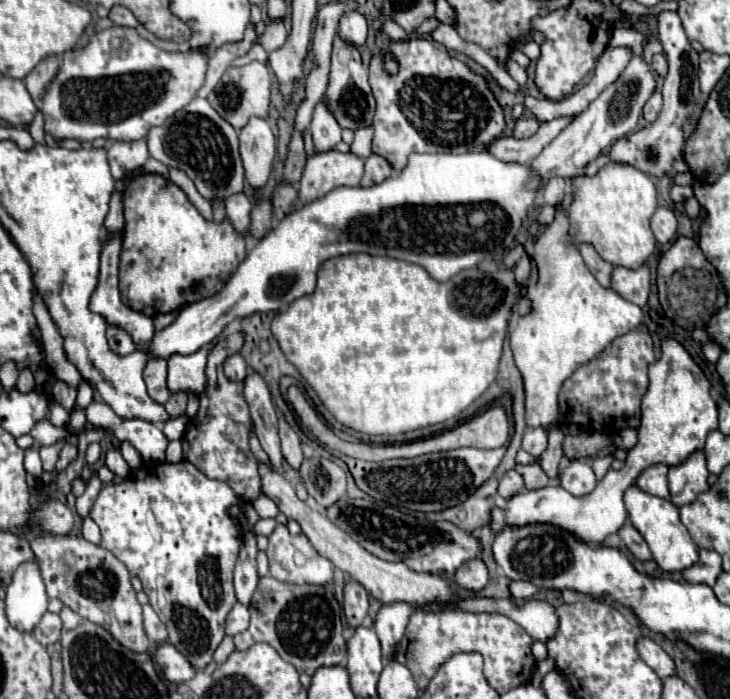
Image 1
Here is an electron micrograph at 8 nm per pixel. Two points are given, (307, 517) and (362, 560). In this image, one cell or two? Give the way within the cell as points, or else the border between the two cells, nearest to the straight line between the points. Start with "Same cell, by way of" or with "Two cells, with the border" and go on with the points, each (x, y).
Same cell, by way of (332, 537)

